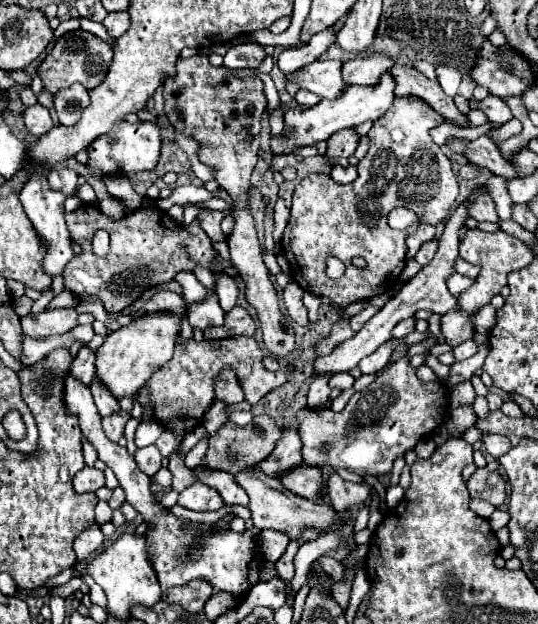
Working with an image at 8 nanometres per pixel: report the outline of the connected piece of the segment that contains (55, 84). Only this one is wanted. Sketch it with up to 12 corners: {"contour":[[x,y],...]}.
{"contour":[[78,29],[40,63],[46,91],[104,81],[114,51]]}

